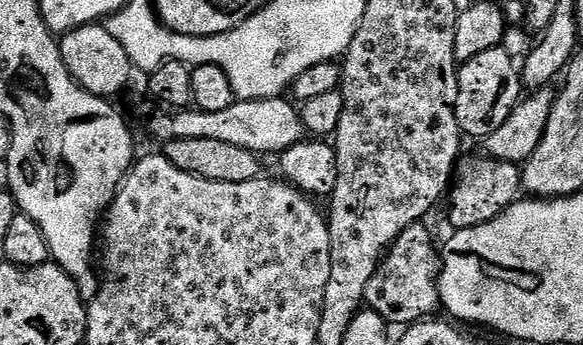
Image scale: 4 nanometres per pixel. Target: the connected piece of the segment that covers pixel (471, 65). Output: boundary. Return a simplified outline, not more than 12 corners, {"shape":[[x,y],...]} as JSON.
{"shape":[[505,46],[458,69],[456,117],[484,141],[524,95]]}

